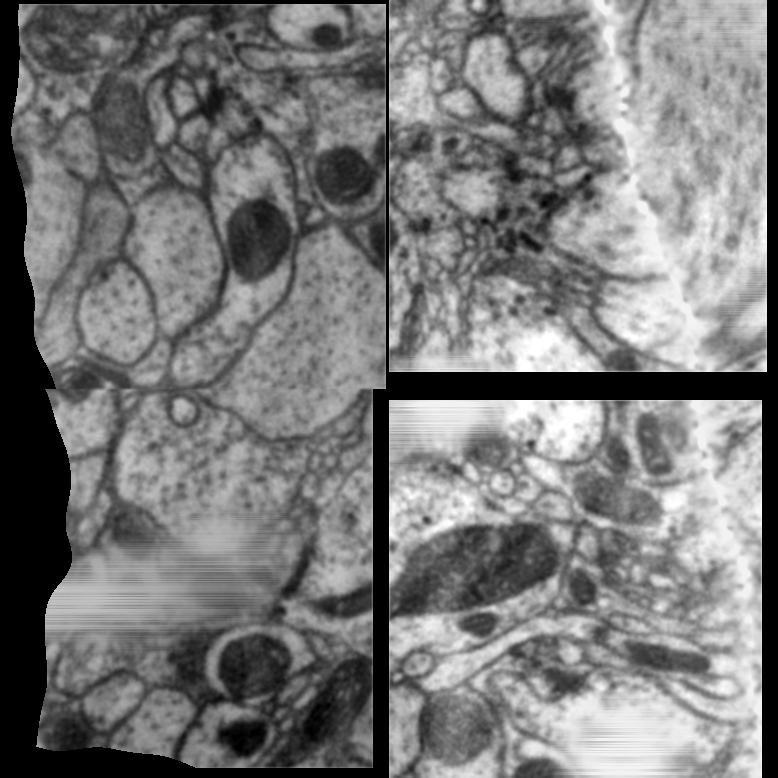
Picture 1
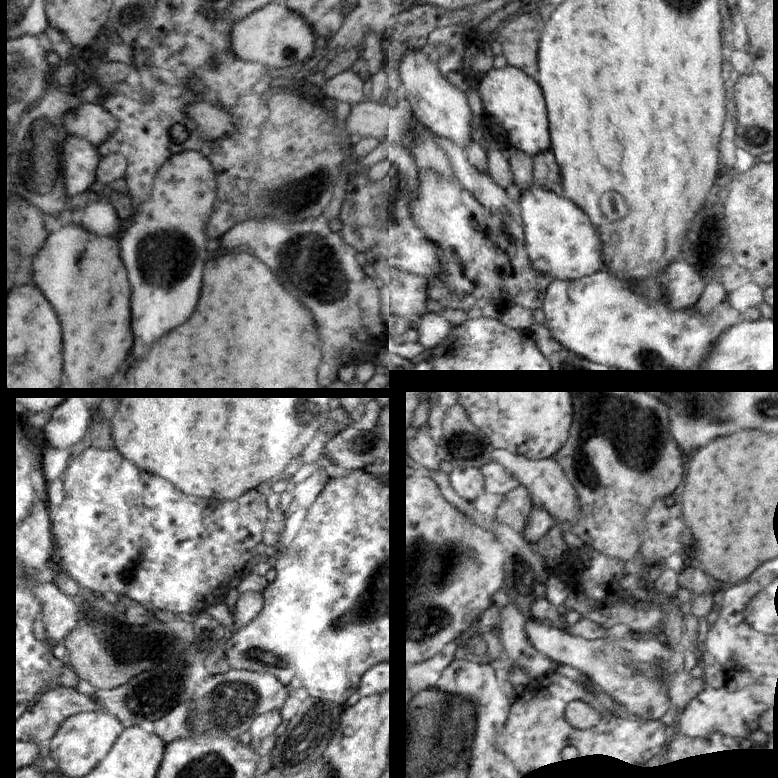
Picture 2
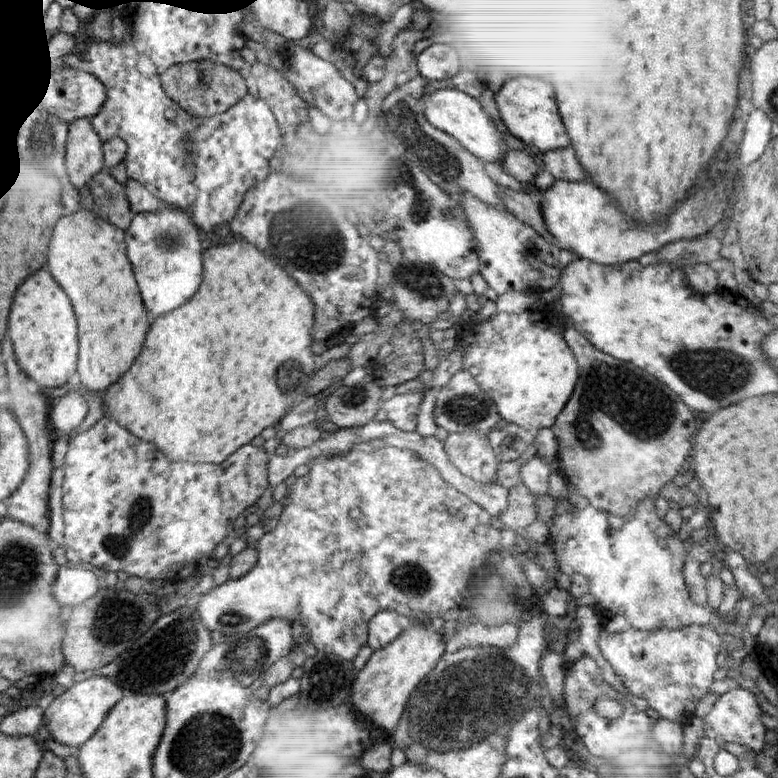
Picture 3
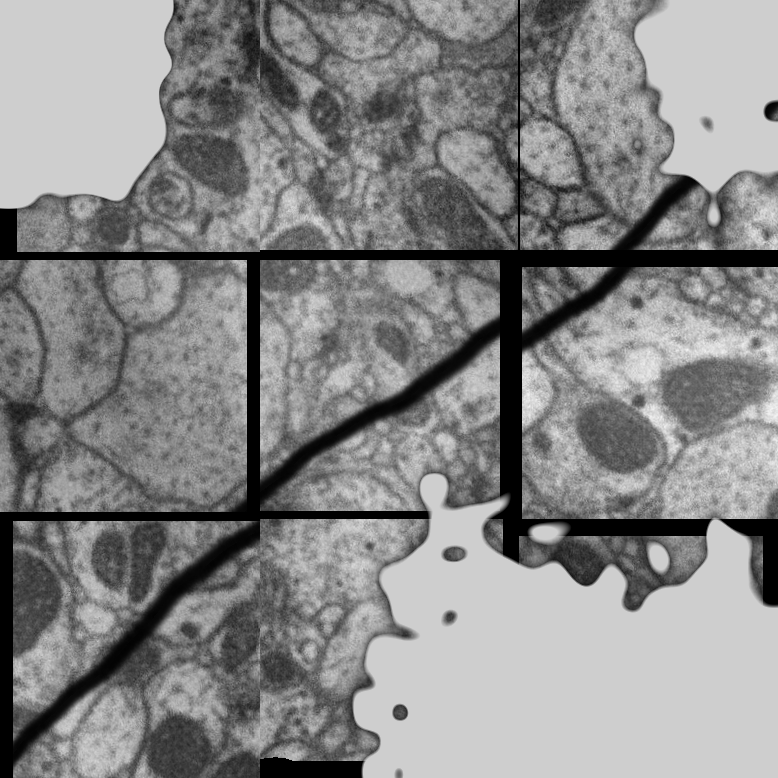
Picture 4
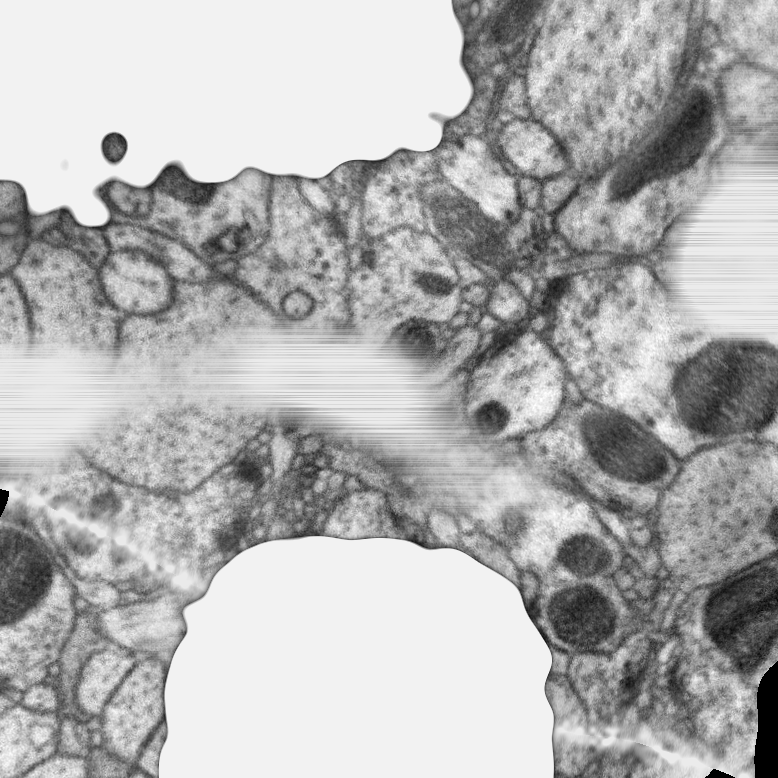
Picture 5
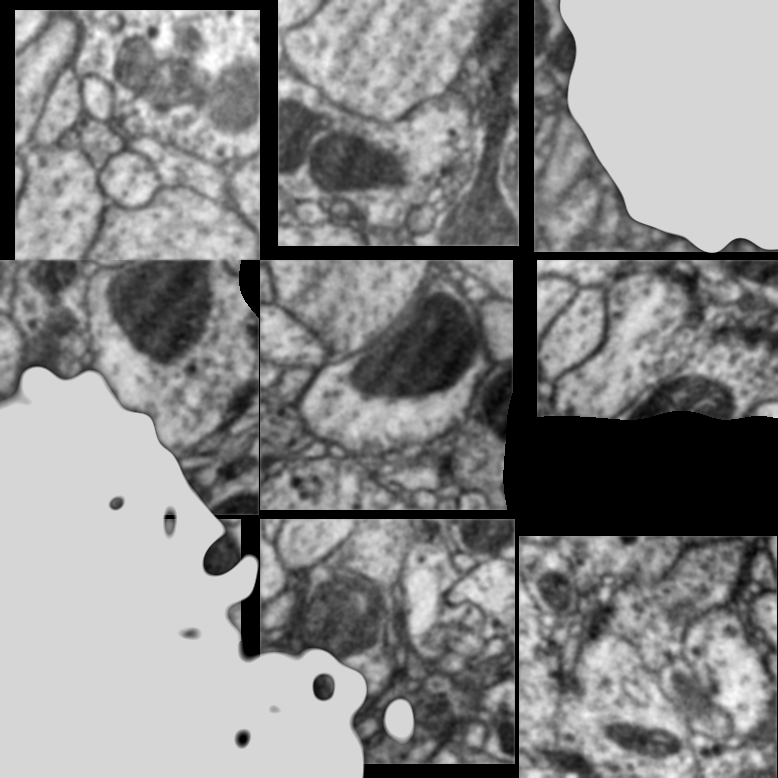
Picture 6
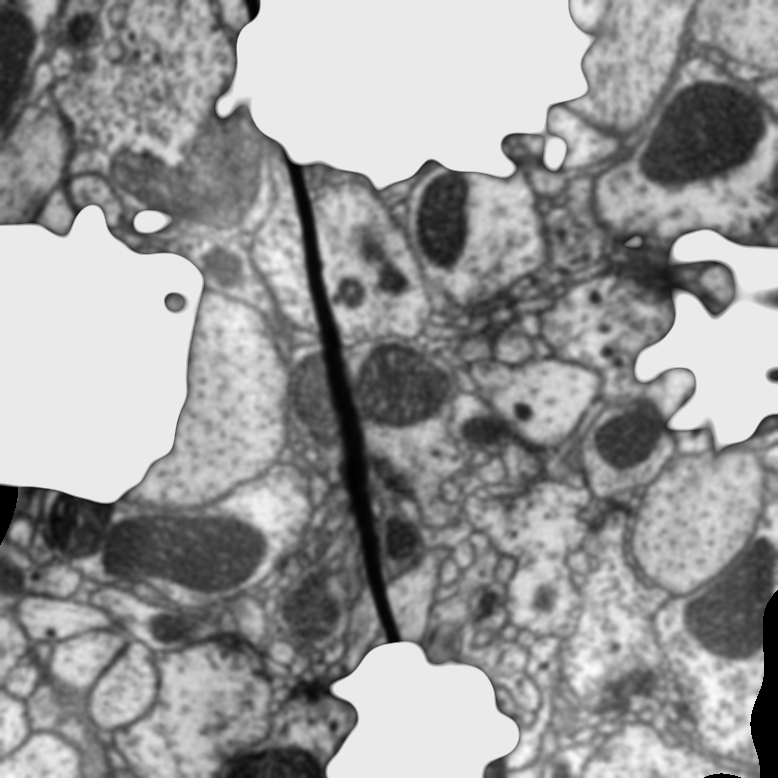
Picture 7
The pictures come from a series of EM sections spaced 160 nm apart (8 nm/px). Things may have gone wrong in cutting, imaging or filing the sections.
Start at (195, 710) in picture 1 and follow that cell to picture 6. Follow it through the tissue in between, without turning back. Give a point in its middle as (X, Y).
(578, 335)

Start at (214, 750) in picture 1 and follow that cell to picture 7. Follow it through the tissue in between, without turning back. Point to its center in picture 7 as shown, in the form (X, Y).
(214, 692)

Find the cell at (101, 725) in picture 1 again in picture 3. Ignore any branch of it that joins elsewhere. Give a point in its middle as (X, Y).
(77, 712)

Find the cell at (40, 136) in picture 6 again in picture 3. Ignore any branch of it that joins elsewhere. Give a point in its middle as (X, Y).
(84, 152)

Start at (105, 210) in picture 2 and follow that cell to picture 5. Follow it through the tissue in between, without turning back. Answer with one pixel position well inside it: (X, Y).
(82, 237)

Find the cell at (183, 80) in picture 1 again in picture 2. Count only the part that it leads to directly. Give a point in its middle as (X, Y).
(91, 122)

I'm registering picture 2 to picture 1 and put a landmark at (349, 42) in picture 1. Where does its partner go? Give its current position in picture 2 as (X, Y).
(297, 55)

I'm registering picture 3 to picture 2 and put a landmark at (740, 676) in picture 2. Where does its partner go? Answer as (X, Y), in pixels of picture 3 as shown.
(773, 678)

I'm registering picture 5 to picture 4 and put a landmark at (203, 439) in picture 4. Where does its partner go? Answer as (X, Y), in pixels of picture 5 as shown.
(193, 428)

